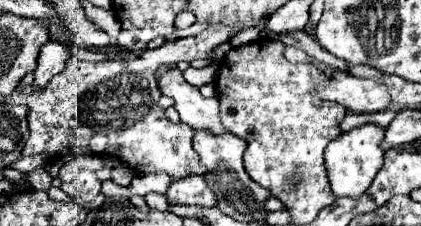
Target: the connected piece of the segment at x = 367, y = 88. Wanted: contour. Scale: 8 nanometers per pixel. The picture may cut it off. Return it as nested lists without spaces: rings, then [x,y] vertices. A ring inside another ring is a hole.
[[[335,73],[325,89],[317,95],[327,101],[335,101],[353,113],[385,111],[391,105],[391,95],[383,83],[373,79],[361,79],[347,73]]]

